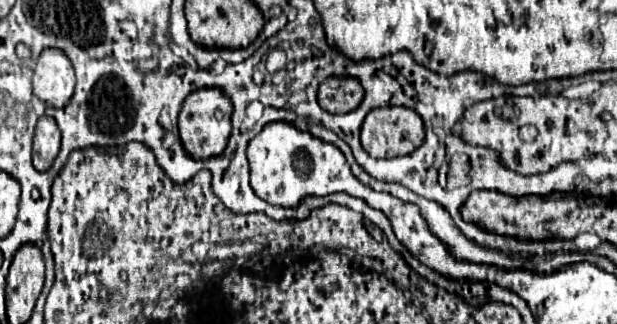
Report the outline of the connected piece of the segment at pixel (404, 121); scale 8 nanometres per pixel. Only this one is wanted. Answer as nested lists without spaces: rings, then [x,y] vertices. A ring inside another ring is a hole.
[[[386,107],[372,109],[362,123],[362,147],[370,157],[400,157],[418,149],[424,141],[424,121],[422,117],[408,107]]]

